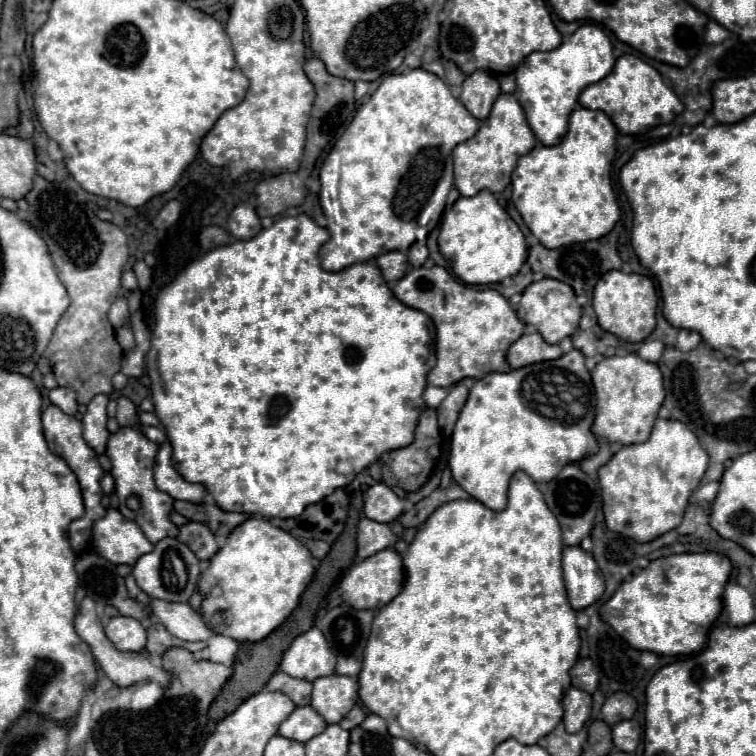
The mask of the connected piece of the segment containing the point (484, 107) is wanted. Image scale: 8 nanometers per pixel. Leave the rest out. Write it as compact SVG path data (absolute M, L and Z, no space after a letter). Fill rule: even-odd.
M478 69L464 79L460 101L476 119L484 121L498 95L500 95L500 83L496 75Z

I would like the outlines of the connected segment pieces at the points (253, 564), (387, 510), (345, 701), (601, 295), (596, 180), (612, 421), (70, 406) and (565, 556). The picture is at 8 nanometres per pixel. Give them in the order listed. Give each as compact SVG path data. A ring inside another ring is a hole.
M248 519L228 535L224 547L210 559L208 569L202 573L198 583L198 589L204 597L202 617L214 633L232 637L236 641L262 641L296 609L302 591L312 581L312 575L314 557L302 541L292 537L288 531L274 527L268 519Z
M376 483L364 493L364 513L378 523L392 523L404 511L404 499L400 499L388 485Z
M344 675L318 677L312 691L312 707L326 719L338 723L358 703L358 681Z
M612 269L600 277L600 281L594 287L592 307L596 311L598 323L602 329L622 337L624 341L644 341L654 325L656 325L656 307L658 307L658 295L654 281L646 275L638 273L624 273L618 269Z
M576 107L570 117L570 127L560 145L534 147L528 155L522 155L518 167L512 173L512 201L522 215L532 235L548 249L558 249L570 243L592 241L608 235L620 219L616 194L610 183L610 165L616 153L616 127L604 111L592 111Z
M638 353L604 357L592 371L592 383L598 401L592 433L596 437L604 437L622 445L644 443L650 437L650 431L658 417L658 409L666 396L658 365L644 361L642 357L638 357Z
M56 387L50 391L50 401L54 405L58 405L64 413L74 415L78 411L78 403L76 403L76 393L70 387Z
M582 547L562 551L562 569L564 583L568 591L568 601L574 611L590 607L604 593L604 577L594 557L586 553Z

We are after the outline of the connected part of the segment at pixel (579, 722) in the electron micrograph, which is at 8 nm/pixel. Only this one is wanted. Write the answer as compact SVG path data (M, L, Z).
M570 687L564 695L564 725L568 733L578 733L588 721L592 711L592 697L576 687Z

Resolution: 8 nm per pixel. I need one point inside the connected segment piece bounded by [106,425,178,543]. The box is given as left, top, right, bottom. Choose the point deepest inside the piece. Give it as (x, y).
(132, 454)

